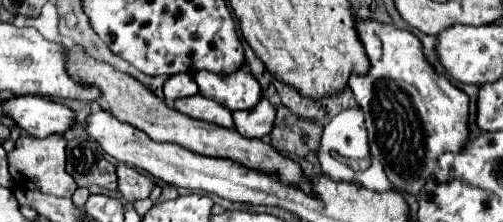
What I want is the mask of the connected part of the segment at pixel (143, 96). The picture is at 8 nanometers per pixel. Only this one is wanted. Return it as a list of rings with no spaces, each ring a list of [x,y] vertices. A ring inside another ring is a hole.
[[[81,46],[67,48],[67,64],[65,66],[67,66],[67,74],[75,82],[93,86],[93,88],[97,88],[101,92],[99,98],[95,98],[95,104],[99,104],[101,110],[107,110],[119,122],[125,122],[125,124],[131,124],[131,126],[139,128],[149,138],[157,136],[155,138],[157,142],[175,142],[175,144],[181,144],[187,150],[193,150],[197,154],[205,154],[205,156],[213,156],[213,158],[229,158],[229,160],[235,160],[235,162],[239,162],[239,164],[243,164],[247,168],[255,168],[255,170],[261,170],[261,172],[267,170],[267,172],[277,174],[281,178],[281,182],[285,182],[285,184],[301,186],[305,192],[309,190],[309,182],[307,182],[305,174],[301,172],[301,166],[297,162],[281,156],[277,150],[267,146],[263,140],[243,138],[237,130],[213,126],[209,122],[201,122],[201,120],[189,118],[189,116],[177,112],[175,108],[169,108],[161,98],[157,98],[139,80],[135,80],[133,76],[111,68],[107,62],[87,64],[85,50]]]

